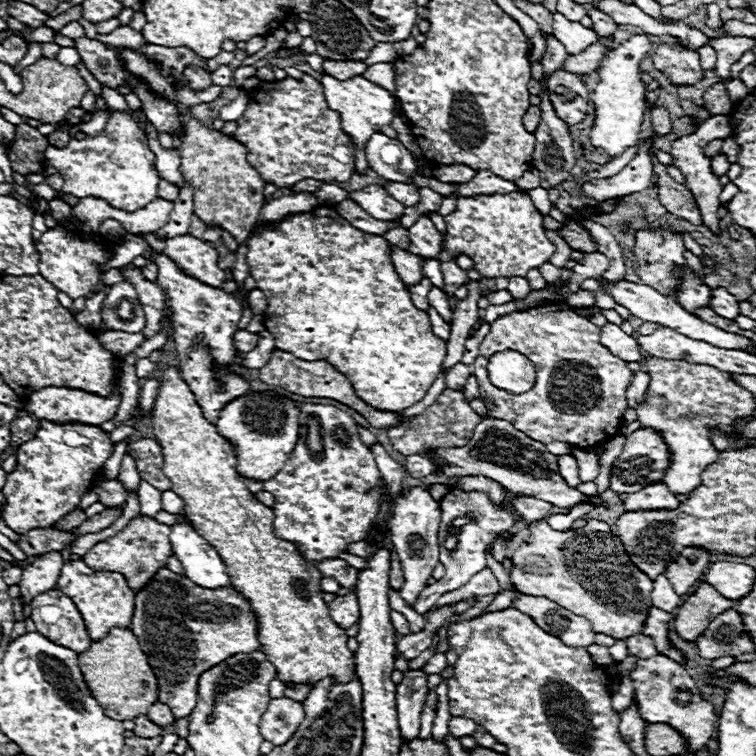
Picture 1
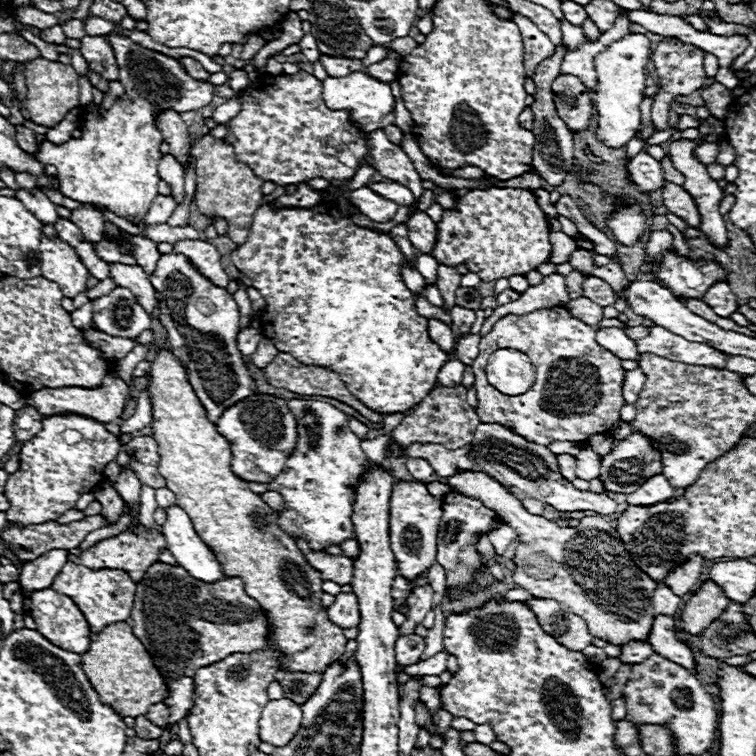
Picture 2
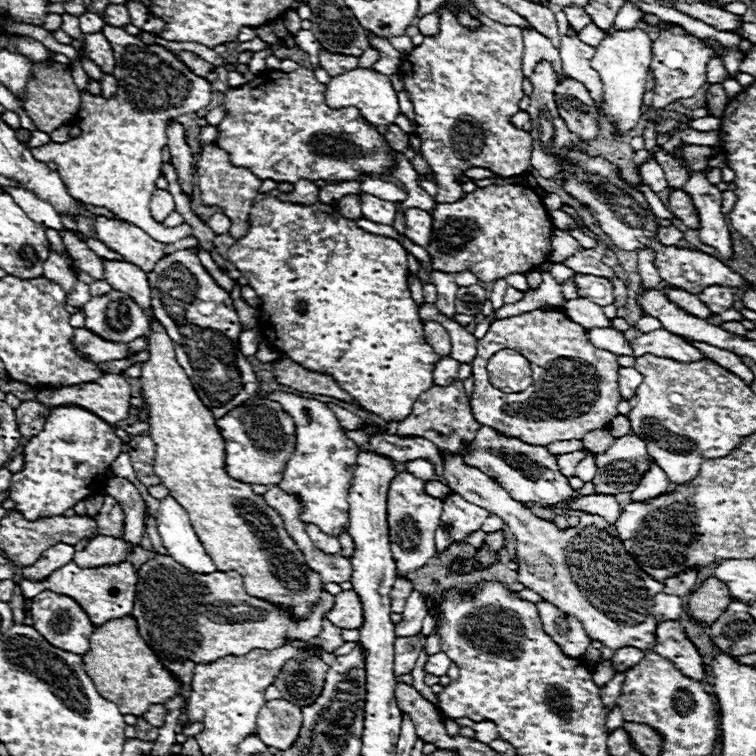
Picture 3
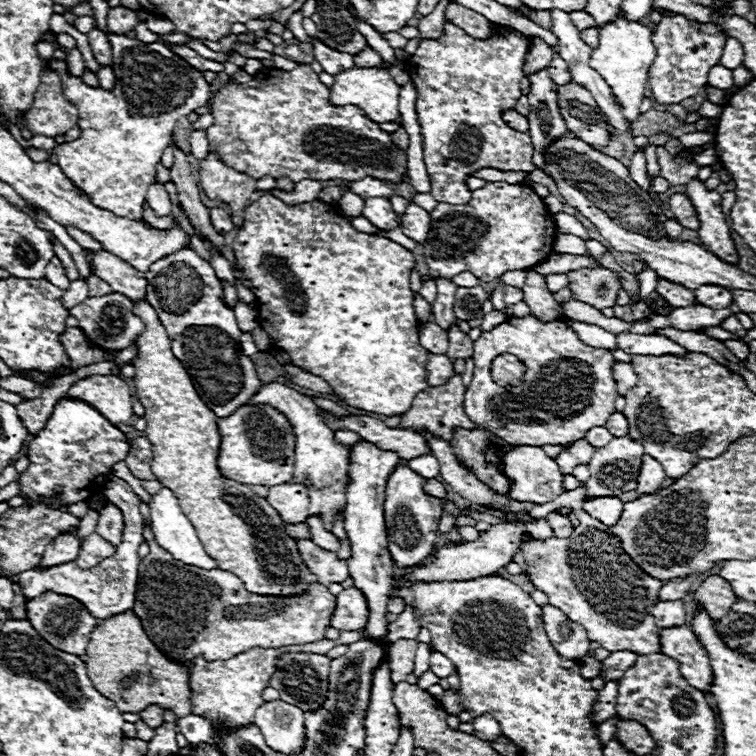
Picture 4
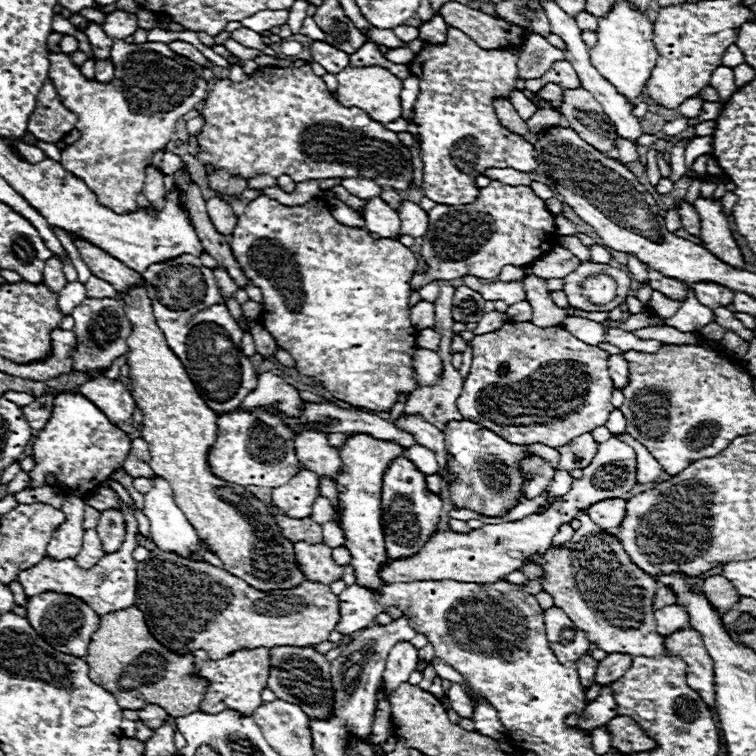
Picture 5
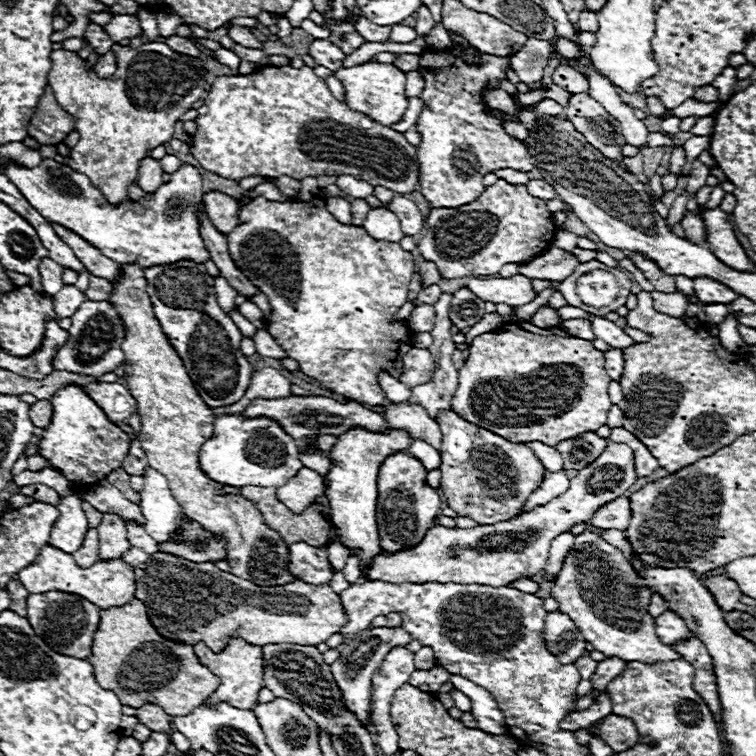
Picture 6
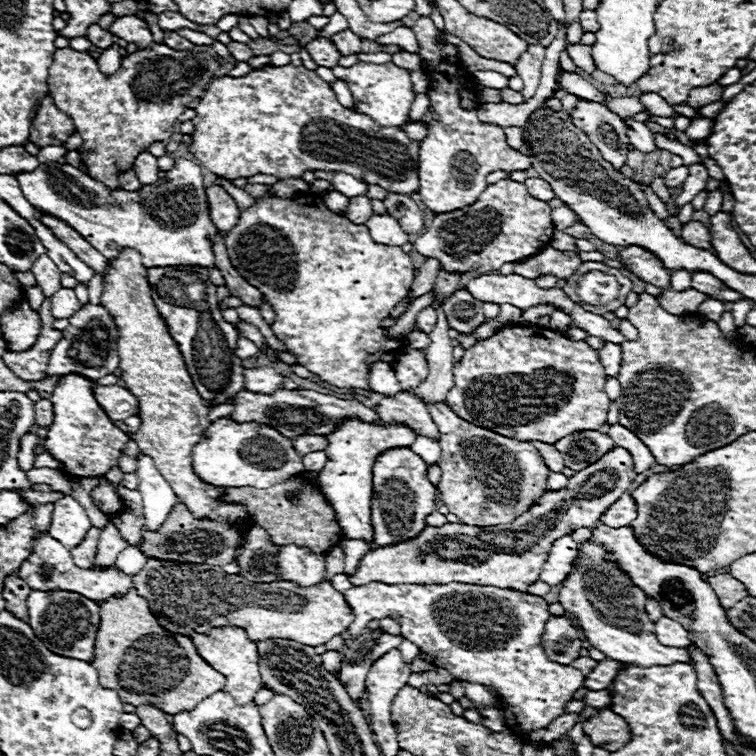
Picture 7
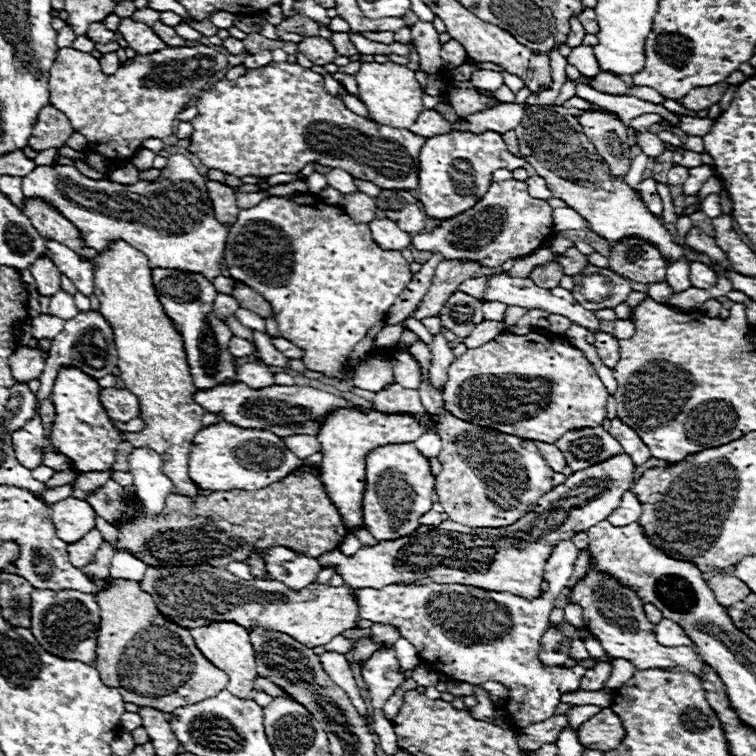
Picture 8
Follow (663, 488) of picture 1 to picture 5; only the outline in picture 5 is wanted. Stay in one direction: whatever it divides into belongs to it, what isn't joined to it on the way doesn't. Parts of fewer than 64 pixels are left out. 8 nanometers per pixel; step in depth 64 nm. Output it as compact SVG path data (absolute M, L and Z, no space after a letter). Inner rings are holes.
M616 434L616 438L628 442L634 450L636 450L636 480L640 484L646 484L646 482L656 482L658 474L662 472L662 466L656 462L656 458L638 442L634 440L630 434Z

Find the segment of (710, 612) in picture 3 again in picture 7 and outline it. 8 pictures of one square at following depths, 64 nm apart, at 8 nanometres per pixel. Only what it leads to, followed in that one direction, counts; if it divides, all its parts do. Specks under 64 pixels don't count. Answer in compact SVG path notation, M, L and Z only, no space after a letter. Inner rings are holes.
M730 574L712 576L712 578L708 578L706 582L712 586L712 590L716 592L720 604L722 604L726 610L732 608L736 602L740 602L742 598L748 596L744 584L738 582L738 580L736 580L734 576L730 576Z

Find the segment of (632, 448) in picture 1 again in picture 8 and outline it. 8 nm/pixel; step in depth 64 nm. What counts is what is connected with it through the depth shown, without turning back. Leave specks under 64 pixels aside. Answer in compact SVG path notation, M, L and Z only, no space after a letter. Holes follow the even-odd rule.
M618 454L616 458L608 458L608 462L600 462L600 466L590 466L588 470L578 470L564 484L556 486L540 504L528 512L520 522L504 528L472 528L464 524L456 524L452 520L444 520L438 526L418 526L412 536L402 536L396 540L382 540L376 546L360 548L352 558L344 556L338 548L324 552L318 556L322 568L336 568L342 580L352 588L382 588L386 584L428 584L428 582L464 582L464 586L476 586L482 590L494 592L510 592L514 596L522 596L528 600L540 598L540 582L544 580L544 564L550 558L552 548L560 540L570 540L582 530L596 526L608 518L608 514L620 504L622 494L630 490L634 482L634 464L628 454Z

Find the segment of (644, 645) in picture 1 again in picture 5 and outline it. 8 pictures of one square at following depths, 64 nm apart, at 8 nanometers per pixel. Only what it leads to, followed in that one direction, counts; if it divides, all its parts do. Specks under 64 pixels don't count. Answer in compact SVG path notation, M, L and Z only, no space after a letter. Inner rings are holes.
M608 654L604 660L598 662L594 682L600 686L608 686L616 678L622 678L622 674L624 674L624 670L628 670L628 666L632 666L632 658L628 658L626 654Z

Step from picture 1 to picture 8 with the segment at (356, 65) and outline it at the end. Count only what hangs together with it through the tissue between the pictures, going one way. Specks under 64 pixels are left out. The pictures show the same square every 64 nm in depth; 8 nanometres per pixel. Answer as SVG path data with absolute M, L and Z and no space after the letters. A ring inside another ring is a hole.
M308 36L302 42L298 42L298 52L304 54L312 64L318 64L318 66L328 64L338 56L330 40L320 38L320 36Z

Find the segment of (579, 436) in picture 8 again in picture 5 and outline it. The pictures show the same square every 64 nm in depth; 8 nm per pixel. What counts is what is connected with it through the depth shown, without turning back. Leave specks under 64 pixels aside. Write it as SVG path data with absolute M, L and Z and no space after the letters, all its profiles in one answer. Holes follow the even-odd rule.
M582 434L580 438L574 438L572 442L558 446L556 450L560 452L560 470L586 468L598 452L598 442L592 434Z

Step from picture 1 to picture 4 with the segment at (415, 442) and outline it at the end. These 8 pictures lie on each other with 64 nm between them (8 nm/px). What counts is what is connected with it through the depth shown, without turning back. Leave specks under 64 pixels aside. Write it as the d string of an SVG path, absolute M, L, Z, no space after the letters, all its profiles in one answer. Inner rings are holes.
M452 372L452 376L448 378L446 384L442 384L442 386L430 386L430 388L426 388L426 390L422 390L422 392L416 394L416 398L412 400L410 410L408 410L406 414L402 414L400 426L402 426L402 428L410 428L410 430L414 430L416 426L420 426L420 428L432 430L432 434L442 436L444 440L450 440L450 438L452 438L452 430L454 430L456 426L472 428L472 426L474 426L472 420L470 420L470 418L464 414L464 410L462 410L464 390L466 390L466 388L464 388L464 384L462 384L460 374Z

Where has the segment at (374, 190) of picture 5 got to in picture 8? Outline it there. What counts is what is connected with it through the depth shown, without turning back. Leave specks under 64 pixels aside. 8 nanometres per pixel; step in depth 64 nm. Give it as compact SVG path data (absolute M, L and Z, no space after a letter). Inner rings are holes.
M332 168L332 170L326 174L326 182L328 182L328 186L336 188L336 190L342 192L342 194L348 194L348 192L356 192L356 190L358 190L358 188L354 186L354 178L352 178L346 170L342 170L342 168Z

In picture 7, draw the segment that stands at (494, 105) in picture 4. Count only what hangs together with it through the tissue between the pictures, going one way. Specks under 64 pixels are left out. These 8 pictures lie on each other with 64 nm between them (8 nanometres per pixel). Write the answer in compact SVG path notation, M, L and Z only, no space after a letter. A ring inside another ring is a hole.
M442 62L434 68L424 68L428 78L432 80L428 88L428 98L430 98L430 110L426 112L424 120L428 122L430 130L428 136L420 142L420 158L418 158L418 178L420 178L420 188L418 194L422 202L434 212L434 214L444 214L444 212L454 212L460 208L470 206L472 202L478 200L478 196L486 190L486 176L494 170L528 170L532 166L530 158L526 154L520 154L518 150L512 150L506 144L504 130L498 126L482 124L476 118L476 110L464 110L460 106L460 88L474 90L472 76L466 74L464 78L460 76L462 64L450 64Z

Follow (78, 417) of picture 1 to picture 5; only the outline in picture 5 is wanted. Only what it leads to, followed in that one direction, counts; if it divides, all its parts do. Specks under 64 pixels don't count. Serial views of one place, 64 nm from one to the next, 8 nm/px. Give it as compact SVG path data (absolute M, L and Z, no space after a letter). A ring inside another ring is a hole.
M96 376L90 382L74 388L74 390L84 394L96 406L100 406L100 410L104 410L104 414L114 424L130 420L132 412L136 410L136 402L132 398L132 394L118 380L108 380L104 376Z

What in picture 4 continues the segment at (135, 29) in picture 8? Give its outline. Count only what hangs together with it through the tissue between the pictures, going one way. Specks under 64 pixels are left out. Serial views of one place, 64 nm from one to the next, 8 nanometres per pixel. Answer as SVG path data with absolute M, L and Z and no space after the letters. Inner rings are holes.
M124 6L110 8L110 12L108 12L108 32L112 32L112 34L126 34L126 32L134 30L136 22L138 22L136 12L132 12Z

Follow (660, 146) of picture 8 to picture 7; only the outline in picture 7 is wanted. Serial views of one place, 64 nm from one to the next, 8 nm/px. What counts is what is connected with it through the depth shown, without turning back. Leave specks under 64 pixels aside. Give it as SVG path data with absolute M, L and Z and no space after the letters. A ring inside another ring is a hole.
M626 120L626 126L628 126L628 138L630 138L630 144L648 154L648 152L654 152L658 146L656 146L656 140L654 140L654 134L648 130L646 124L642 122L636 122L636 120Z

